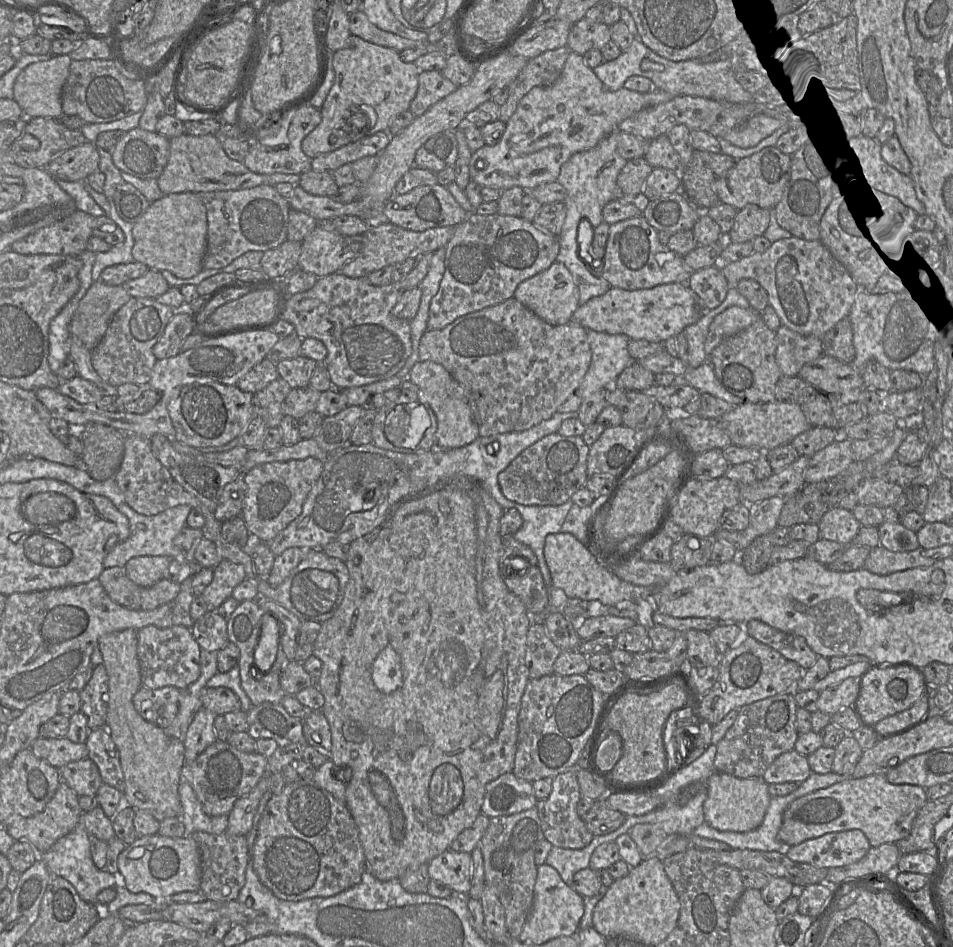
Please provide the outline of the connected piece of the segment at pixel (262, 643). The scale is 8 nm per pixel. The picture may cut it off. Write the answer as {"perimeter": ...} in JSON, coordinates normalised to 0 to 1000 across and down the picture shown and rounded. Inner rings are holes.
{"perimeter":[[[283,647],[275,653],[275,665],[267,688],[267,705],[280,710],[286,702],[294,672],[294,661],[291,654]]]}

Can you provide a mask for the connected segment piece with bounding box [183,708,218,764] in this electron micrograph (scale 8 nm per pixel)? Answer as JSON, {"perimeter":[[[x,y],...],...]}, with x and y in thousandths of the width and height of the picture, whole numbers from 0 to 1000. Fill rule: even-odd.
{"perimeter":[[[210,748],[199,765],[194,780],[194,806],[201,806],[219,787],[228,782],[225,771],[227,754],[215,748]]]}

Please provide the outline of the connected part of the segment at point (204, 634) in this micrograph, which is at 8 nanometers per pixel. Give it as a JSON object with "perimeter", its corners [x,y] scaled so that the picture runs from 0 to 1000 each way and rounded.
{"perimeter":[[[218,644],[204,656],[200,665],[211,686],[227,690],[240,678],[238,655],[227,644]]]}

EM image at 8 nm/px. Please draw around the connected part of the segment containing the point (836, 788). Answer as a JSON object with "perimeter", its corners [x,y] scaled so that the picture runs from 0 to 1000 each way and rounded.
{"perimeter":[[[929,818],[880,826],[833,845],[822,857],[816,883],[825,892],[833,893],[868,880],[899,875],[908,881],[914,894],[940,890],[954,883],[963,857],[974,846],[972,833],[935,828]]]}

